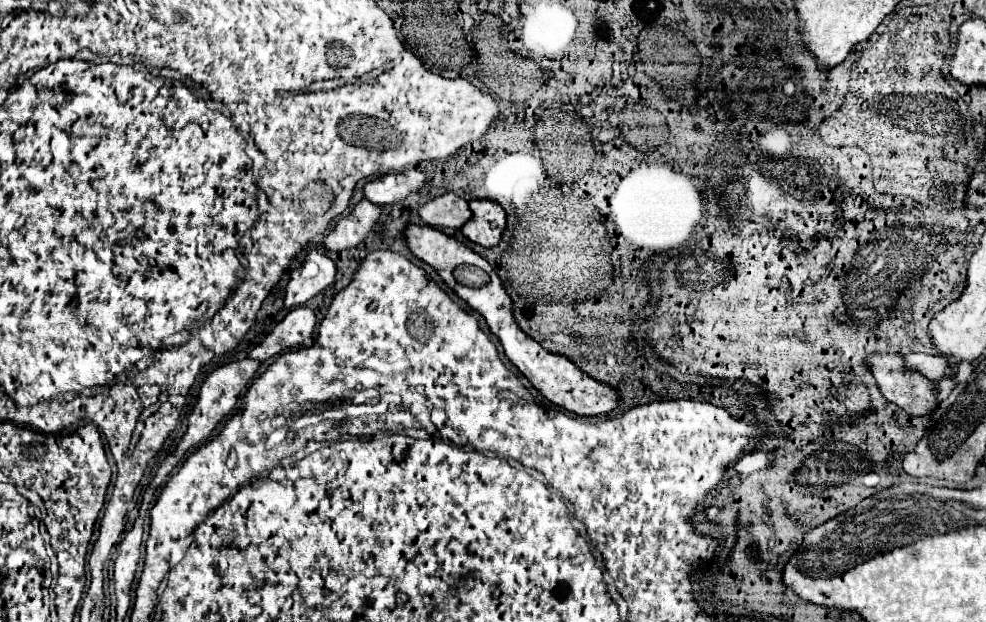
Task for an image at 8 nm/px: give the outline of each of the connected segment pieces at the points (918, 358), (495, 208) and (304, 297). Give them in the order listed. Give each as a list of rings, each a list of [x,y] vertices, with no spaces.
[[[912,353],[904,357],[904,363],[912,371],[920,371],[922,375],[942,381],[946,379],[946,357],[928,355],[928,353]]]
[[[490,199],[470,201],[470,209],[474,215],[462,227],[462,233],[482,247],[496,247],[506,229],[506,211],[500,207],[500,203]]]
[[[310,251],[300,269],[292,271],[292,279],[286,287],[284,305],[288,309],[304,305],[308,299],[322,293],[336,279],[336,263],[318,251]]]

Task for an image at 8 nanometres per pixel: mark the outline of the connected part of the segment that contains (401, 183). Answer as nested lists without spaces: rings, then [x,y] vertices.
[[[418,169],[408,173],[390,173],[364,185],[364,197],[378,205],[392,205],[406,199],[426,183],[426,175]]]

